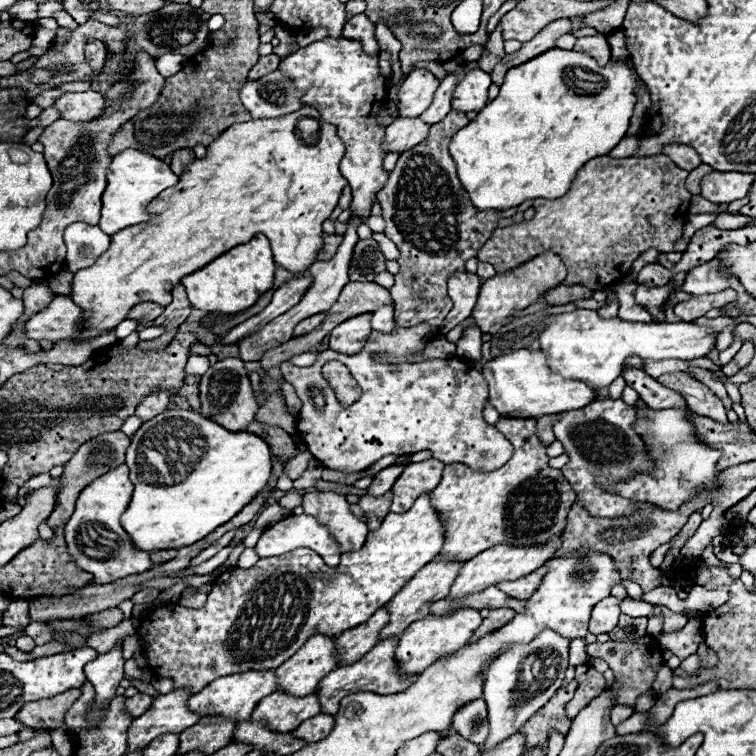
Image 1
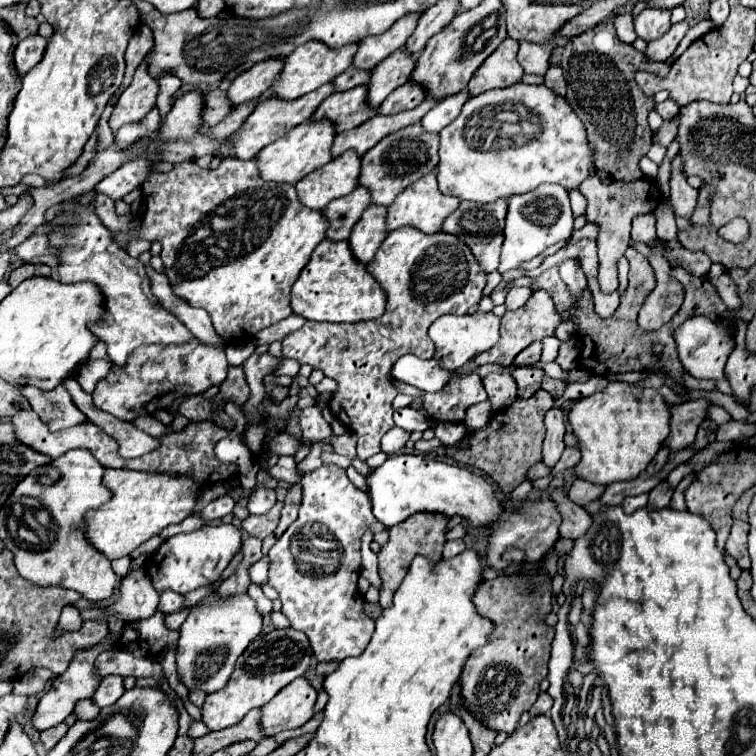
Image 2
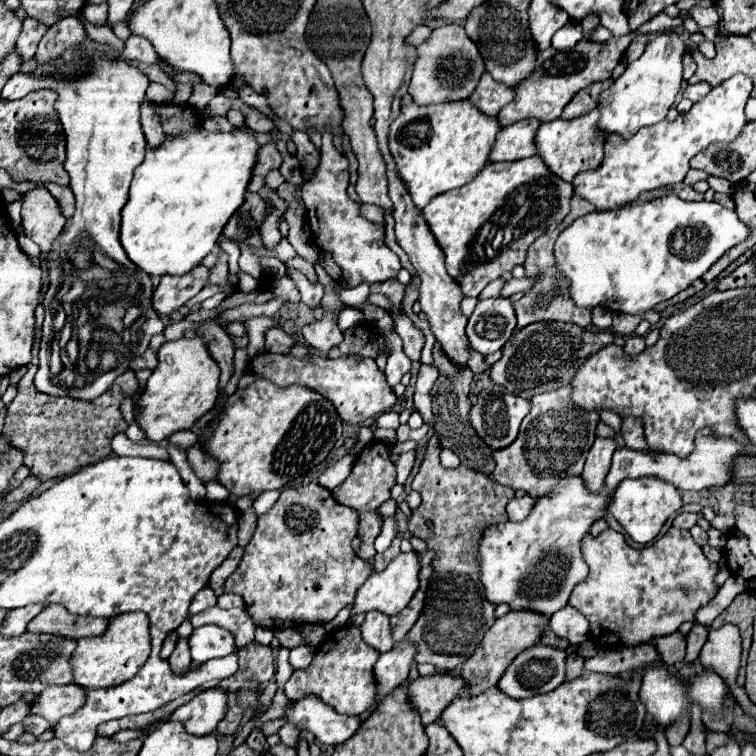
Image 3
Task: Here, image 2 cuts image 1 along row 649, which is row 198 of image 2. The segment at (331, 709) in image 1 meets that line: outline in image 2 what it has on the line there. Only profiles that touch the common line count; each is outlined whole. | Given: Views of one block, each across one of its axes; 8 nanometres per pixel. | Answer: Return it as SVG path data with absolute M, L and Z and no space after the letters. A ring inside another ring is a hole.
M412 124L404 130L392 132L380 140L374 148L370 148L362 156L362 172L360 172L360 184L370 188L372 202L390 206L394 198L412 182L416 182L420 176L428 174L438 164L438 134L424 132L420 124Z

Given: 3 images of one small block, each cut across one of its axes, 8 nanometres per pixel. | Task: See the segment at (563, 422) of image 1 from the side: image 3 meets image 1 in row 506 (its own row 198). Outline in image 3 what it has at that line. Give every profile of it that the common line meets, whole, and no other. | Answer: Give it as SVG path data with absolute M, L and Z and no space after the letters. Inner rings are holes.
M736 74L730 80L726 80L724 84L720 84L718 88L710 90L710 94L706 98L702 98L700 102L696 102L688 114L680 114L674 122L662 120L654 126L640 128L640 132L636 132L628 140L624 140L620 136L610 136L608 144L606 144L606 154L604 154L602 166L596 172L582 172L580 176L576 176L572 182L574 192L584 196L588 202L596 204L596 208L600 208L600 210L612 210L612 208L620 208L620 206L636 200L646 190L654 190L654 188L670 186L670 184L680 184L684 180L686 172L690 170L688 162L692 156L702 152L708 144L732 142L742 132L744 124L748 122L746 114L744 114L744 106L746 106L746 100L750 96L750 90L752 90L752 82L748 80L748 76Z

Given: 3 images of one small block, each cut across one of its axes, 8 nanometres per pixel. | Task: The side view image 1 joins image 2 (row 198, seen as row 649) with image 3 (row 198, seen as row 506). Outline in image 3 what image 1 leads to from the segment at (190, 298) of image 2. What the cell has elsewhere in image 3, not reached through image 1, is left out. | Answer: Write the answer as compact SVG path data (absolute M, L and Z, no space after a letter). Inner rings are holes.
M470 100L456 102L456 104L434 104L428 108L418 108L412 102L412 104L402 104L400 110L402 110L400 116L392 122L388 132L388 148L396 162L396 172L404 182L406 190L410 192L412 202L418 210L422 210L434 196L468 184L486 166L492 140L496 138L496 132L502 130L496 124L496 118L488 118L482 112L476 112Z

